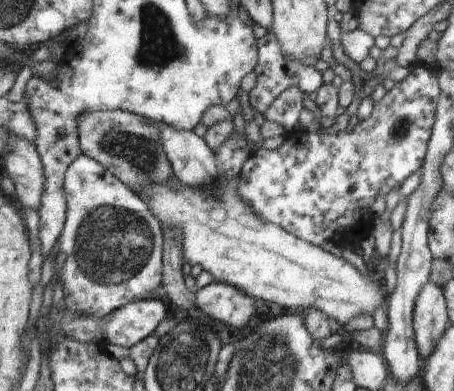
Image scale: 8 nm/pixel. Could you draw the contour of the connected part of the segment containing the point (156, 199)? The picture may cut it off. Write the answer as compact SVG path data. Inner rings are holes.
M220 173L219 178L210 188L189 188L181 185L180 190L173 190L170 186L153 184L140 192L140 195L159 219L162 229L172 226L182 228L186 262L191 266L202 265L203 269L210 272L216 280L241 289L256 301L260 299L266 301L268 305L276 303L292 311L314 308L325 313L337 327L343 327L352 317L360 313L369 313L373 316L373 311L378 306L386 308L388 296L380 295L381 285L377 285L378 283L370 277L364 279L344 258L334 257L320 246L288 233L279 225L264 222L261 216L257 216L251 210L251 206L242 201L237 192L238 184L239 175L228 180Z

